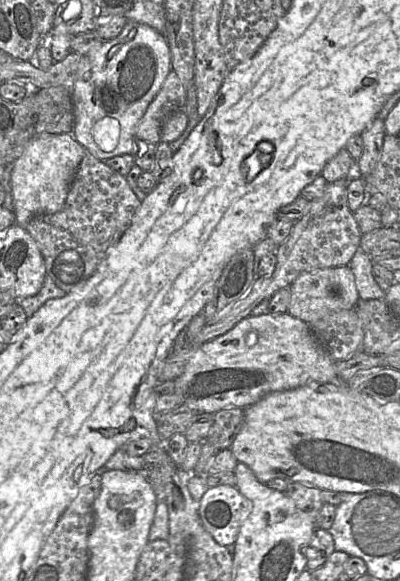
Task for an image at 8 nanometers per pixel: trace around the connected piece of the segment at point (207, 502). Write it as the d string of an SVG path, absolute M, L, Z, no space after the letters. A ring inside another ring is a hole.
M236 486L209 487L199 501L201 523L223 546L236 542L240 527L250 512L251 502Z

